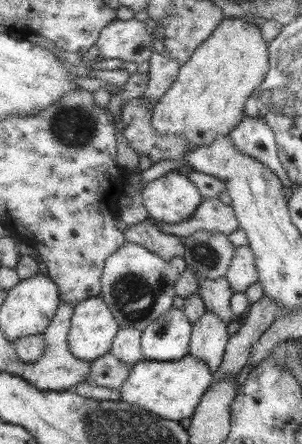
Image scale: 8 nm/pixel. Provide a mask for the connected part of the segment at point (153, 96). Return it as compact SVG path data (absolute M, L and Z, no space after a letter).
M153 46L151 47L151 58L147 61L149 62L147 89L139 100L145 100L148 104L155 105L156 101L175 81L181 66L175 59L169 59L169 57L157 53Z

